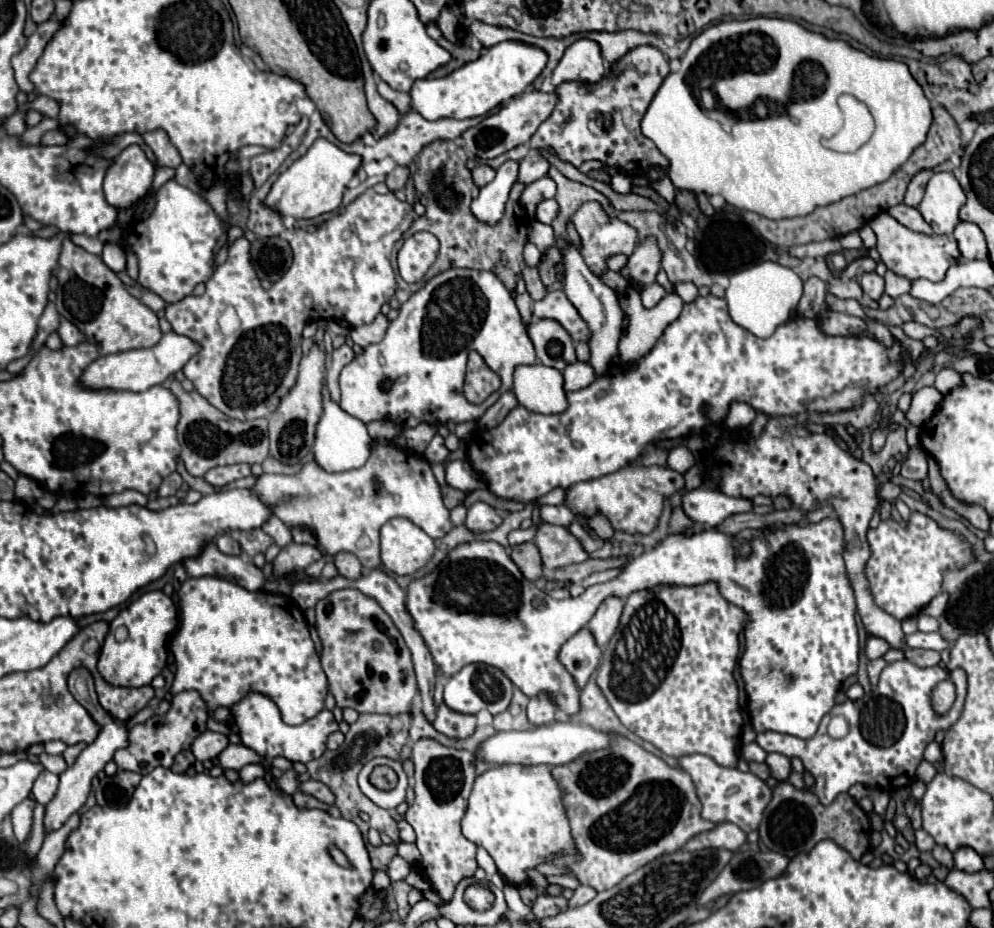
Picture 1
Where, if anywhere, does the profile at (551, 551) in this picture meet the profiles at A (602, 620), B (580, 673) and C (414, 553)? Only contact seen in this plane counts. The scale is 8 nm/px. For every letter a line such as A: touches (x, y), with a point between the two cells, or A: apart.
A: apart
B: apart
C: apart

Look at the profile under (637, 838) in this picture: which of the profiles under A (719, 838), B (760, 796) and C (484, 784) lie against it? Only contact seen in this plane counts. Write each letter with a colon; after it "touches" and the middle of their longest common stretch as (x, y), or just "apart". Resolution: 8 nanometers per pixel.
A: touches (696, 835)
B: touches (697, 796)
C: touches (566, 818)

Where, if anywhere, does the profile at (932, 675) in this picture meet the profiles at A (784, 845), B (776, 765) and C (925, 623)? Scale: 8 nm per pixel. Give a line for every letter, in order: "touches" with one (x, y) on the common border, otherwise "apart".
A: touches (821, 802)
B: touches (779, 753)
C: apart

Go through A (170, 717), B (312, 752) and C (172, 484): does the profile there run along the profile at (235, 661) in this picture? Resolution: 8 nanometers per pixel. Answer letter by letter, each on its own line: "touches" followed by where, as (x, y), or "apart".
A: touches (199, 695)
B: touches (277, 707)
C: apart

